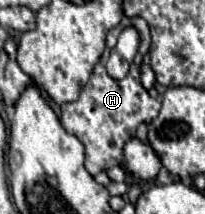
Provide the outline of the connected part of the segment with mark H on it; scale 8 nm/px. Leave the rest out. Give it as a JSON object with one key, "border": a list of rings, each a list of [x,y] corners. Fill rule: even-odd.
{"border":[[[123,18],[121,24],[107,34],[107,58],[109,58],[109,50],[117,44],[119,32],[129,28],[129,26],[137,28],[141,44],[139,44],[139,50],[137,50],[127,76],[123,80],[113,80],[107,74],[105,64],[97,64],[91,72],[89,82],[83,86],[79,100],[67,102],[67,104],[61,106],[61,124],[67,132],[71,132],[73,136],[77,136],[83,142],[83,146],[85,146],[85,168],[93,176],[99,174],[99,170],[107,170],[111,166],[121,164],[123,162],[123,138],[133,136],[137,126],[141,122],[151,122],[149,118],[155,116],[157,110],[159,110],[159,100],[151,98],[139,82],[143,57],[147,54],[149,44],[151,44],[149,26],[143,18]]]}

